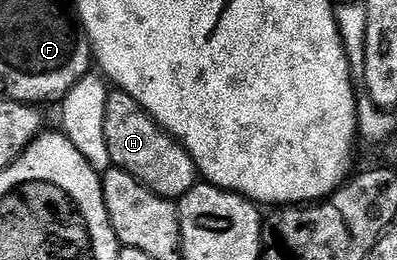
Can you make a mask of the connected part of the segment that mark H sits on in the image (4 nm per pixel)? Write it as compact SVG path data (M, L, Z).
M111 91L105 103L105 143L114 168L133 175L149 191L178 202L200 180L199 168L181 142L169 136L128 93Z

